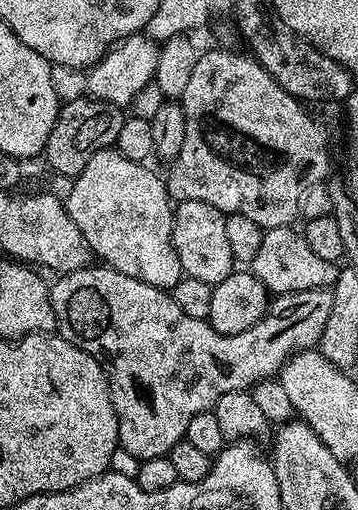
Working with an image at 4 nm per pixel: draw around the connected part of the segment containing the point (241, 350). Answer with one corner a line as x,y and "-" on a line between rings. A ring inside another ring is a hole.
92,267
90,269
82,269
81,271
73,271
72,273
64,273
56,281
59,282
56,285
52,284
50,291
58,336
63,337
77,347
81,347
81,351
93,355
93,359
97,359
106,371
107,382
111,384
113,407
119,420
119,444
122,449
139,458
140,461
168,456
173,446
186,438
189,419
193,419
193,415
198,413
214,410
217,399
222,393
250,390
258,381
274,378
279,370
282,369
283,364
291,357
295,357
307,349
315,349
318,346
321,335
325,331
325,319
329,319
329,311
333,311
333,295
330,289
285,293
276,296
270,302
267,316
261,318
253,327
249,327
249,331
241,331
237,335
221,335
217,331
213,331
210,321
193,319
191,316
185,315
185,311
181,311
181,307
177,307
177,303
171,297
168,290
158,289
149,283
141,283
141,279
133,279
129,275
125,275
121,271
110,267

